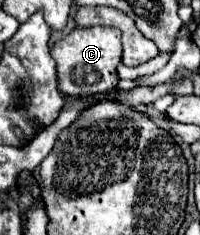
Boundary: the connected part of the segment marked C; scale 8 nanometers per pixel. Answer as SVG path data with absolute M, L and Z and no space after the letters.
M92 27L92 29L74 29L64 39L54 43L50 49L52 59L56 61L58 89L64 95L82 95L108 91L118 85L116 67L122 57L120 35L112 27Z

